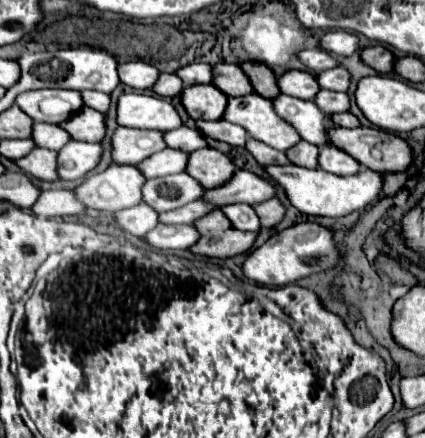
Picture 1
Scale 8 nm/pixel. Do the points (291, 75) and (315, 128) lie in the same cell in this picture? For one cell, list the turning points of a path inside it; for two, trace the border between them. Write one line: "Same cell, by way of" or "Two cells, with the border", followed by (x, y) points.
Two cells, with the border (281, 93), (287, 94), (288, 96), (293, 96), (294, 98), (300, 98), (300, 100), (315, 101)

